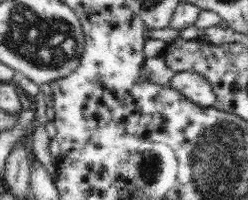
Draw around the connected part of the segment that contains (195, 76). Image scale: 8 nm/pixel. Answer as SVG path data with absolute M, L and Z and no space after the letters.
M185 71L177 73L169 84L191 102L202 107L215 107L216 94L212 84L197 72Z

